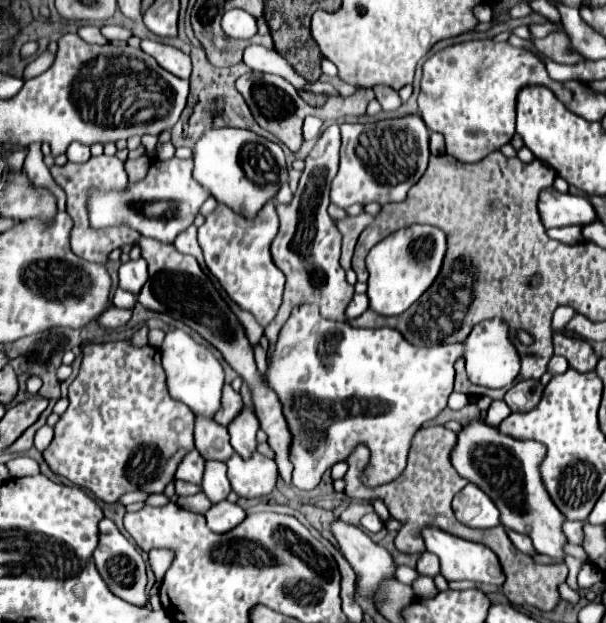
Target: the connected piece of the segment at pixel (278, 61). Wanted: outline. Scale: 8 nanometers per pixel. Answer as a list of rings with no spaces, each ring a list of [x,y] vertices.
[[[249,46],[243,54],[243,62],[251,68],[251,70],[257,70],[257,72],[269,72],[269,74],[277,74],[281,78],[285,78],[287,82],[293,84],[293,88],[297,92],[323,92],[323,84],[321,82],[307,82],[303,76],[299,76],[291,64],[281,56],[277,54],[275,50],[267,50],[263,46]]]

